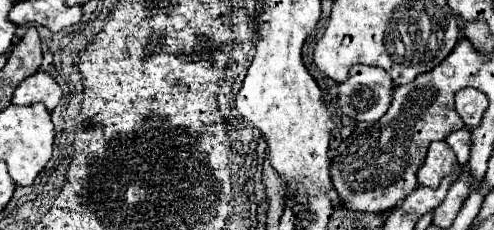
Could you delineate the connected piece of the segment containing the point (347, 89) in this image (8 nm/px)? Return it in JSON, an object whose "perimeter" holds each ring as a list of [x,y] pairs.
{"perimeter":[[[352,66],[350,78],[338,86],[338,104],[354,120],[376,122],[392,102],[394,82],[378,66]]]}

